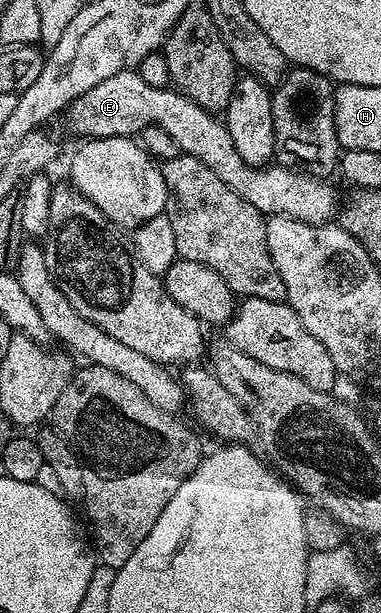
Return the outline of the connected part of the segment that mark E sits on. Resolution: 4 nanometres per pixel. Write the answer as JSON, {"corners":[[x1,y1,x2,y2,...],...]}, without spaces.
{"corners":[[135,69,105,77,101,85,93,85,93,89,81,93,69,104,65,117,67,127,73,134,93,139,114,135,135,137,146,127,165,129,165,133,177,141,182,154,197,157,197,161,209,165,209,169,217,173,217,177,221,177,229,189,245,197,245,201,249,201,249,205,256,207,265,217,289,215,306,223,330,223,341,207,341,199,339,203,326,178,308,175,306,171,294,167,250,167,241,161,241,153,237,153,237,145,233,145,233,137,222,118,201,109,201,105,180,91,171,87,154,87,141,81]]}

